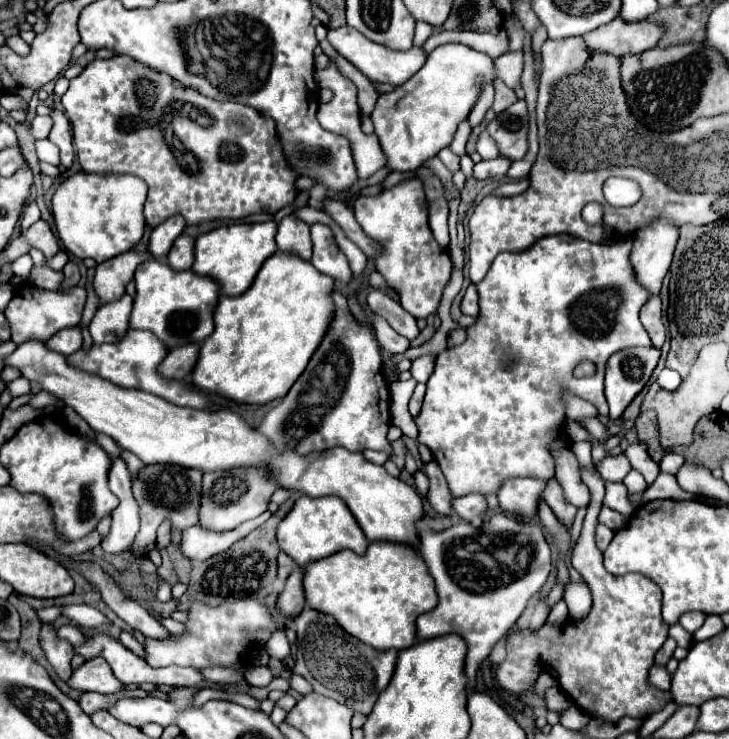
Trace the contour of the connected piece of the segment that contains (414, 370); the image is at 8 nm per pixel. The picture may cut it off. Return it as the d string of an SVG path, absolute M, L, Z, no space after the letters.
M423 355L423 357L419 357L419 359L413 361L413 365L411 365L411 375L413 375L417 381L427 381L429 375L433 373L433 367L435 367L435 357Z

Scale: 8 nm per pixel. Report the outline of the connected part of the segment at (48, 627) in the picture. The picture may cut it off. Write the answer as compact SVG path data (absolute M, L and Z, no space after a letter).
M43 623L41 627L41 649L45 651L47 661L53 665L57 675L67 681L73 673L71 659L73 659L73 645L65 639L57 637L57 629L51 623Z

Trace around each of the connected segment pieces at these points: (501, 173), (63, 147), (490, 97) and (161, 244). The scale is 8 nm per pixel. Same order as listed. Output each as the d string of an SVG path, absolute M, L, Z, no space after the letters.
M497 157L497 159L481 161L481 163L475 165L473 177L475 177L475 179L487 179L487 177L499 179L499 177L505 177L507 171L509 171L509 167L511 167L511 163L513 163L513 161L507 159L507 157Z
M53 109L53 129L49 133L49 139L59 147L61 151L61 165L63 167L71 167L73 159L75 159L75 151L73 151L73 135L69 131L69 121L65 119L65 115L57 109Z
M487 84L483 86L483 91L471 111L471 117L469 117L469 123L475 127L479 125L483 119L485 119L485 113L491 109L491 105L494 102L494 87L492 84Z
M175 215L175 217L169 217L165 223L161 223L159 227L153 229L151 241L149 241L149 251L153 253L155 259L161 259L161 261L165 259L173 241L183 233L185 225L187 223L183 221L183 215Z

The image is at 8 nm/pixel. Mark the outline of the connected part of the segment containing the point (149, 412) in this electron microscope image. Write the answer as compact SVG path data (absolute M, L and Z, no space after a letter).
M41 341L21 343L7 359L7 365L21 369L23 377L29 381L39 381L43 391L65 401L65 405L73 407L95 431L113 437L125 451L135 453L145 465L183 465L203 473L233 467L263 469L275 479L277 487L301 491L309 497L341 497L369 541L385 539L417 545L417 521L423 517L419 493L401 479L391 477L383 465L369 463L361 453L351 453L343 447L331 447L309 455L299 455L295 449L277 451L263 433L229 409L201 411L179 407L139 389L123 389L107 379L71 367L65 355L49 351Z

